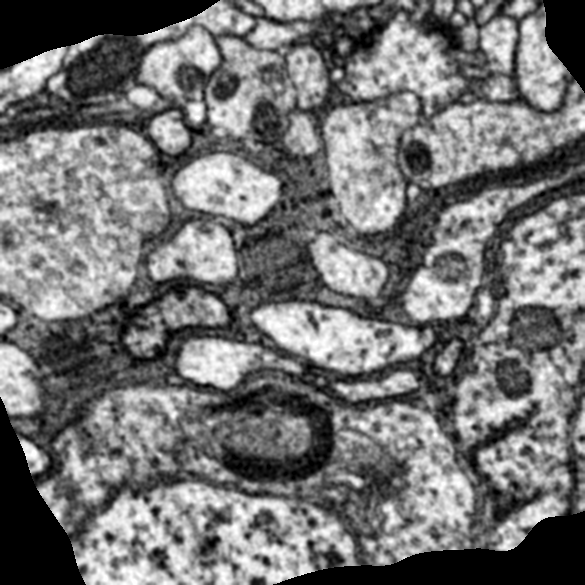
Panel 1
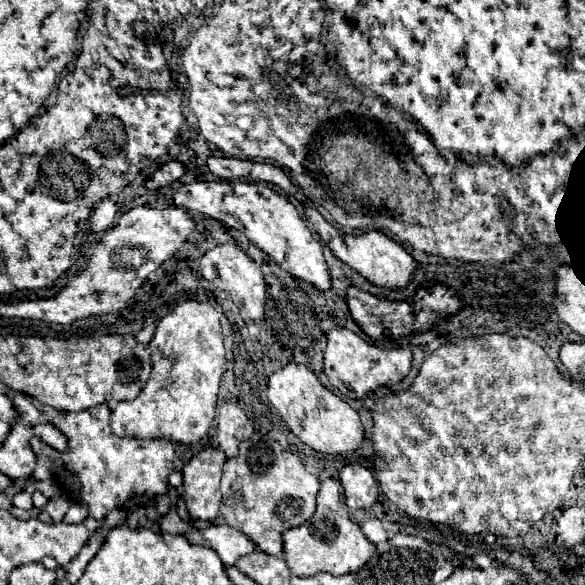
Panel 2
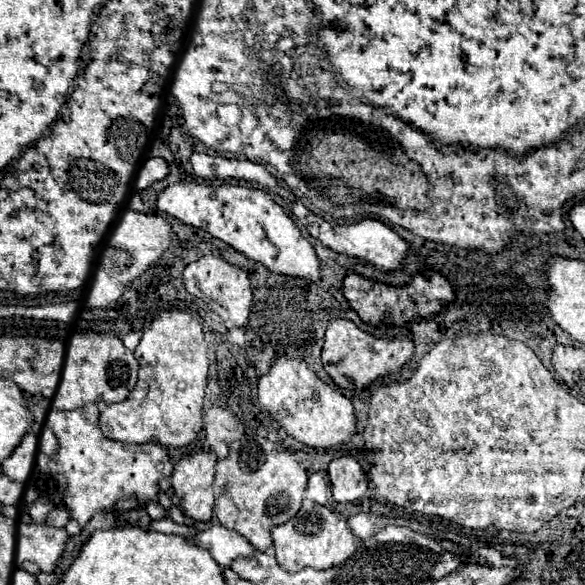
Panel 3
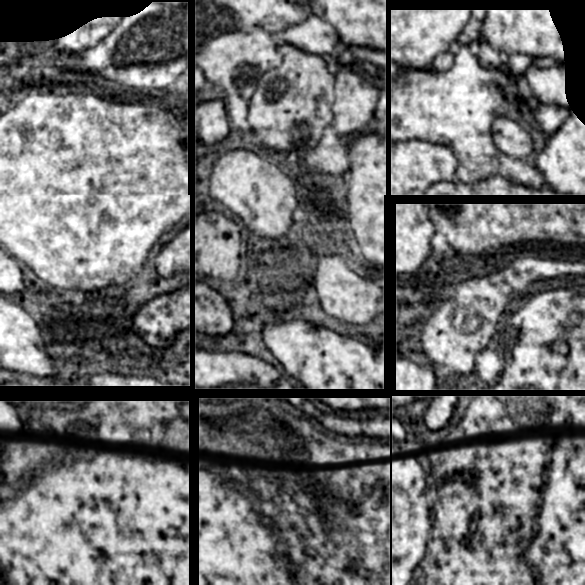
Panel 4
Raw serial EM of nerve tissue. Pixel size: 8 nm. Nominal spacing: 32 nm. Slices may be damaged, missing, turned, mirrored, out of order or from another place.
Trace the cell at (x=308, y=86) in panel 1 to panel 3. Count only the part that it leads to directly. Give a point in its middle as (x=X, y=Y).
(x=193, y=479)

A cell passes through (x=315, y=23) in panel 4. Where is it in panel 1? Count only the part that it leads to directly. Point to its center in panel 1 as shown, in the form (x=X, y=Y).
(x=268, y=34)

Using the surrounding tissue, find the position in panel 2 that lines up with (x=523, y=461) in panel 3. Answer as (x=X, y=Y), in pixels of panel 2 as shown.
(x=516, y=459)

